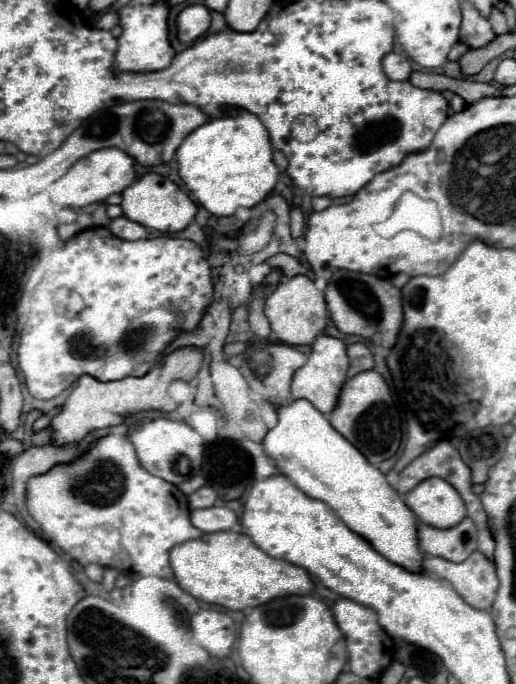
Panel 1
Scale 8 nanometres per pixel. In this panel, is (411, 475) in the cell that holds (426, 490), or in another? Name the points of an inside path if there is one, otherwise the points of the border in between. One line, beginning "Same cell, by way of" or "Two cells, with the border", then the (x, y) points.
Two cells, with the border (409, 492), (421, 481), (429, 479), (429, 477), (445, 479), (457, 490), (457, 493), (466, 503), (467, 516)

